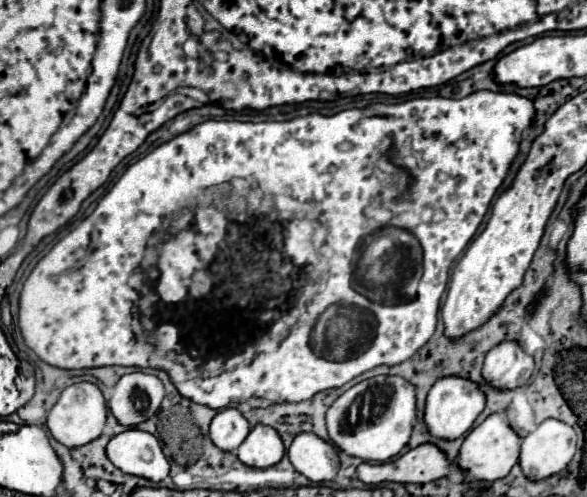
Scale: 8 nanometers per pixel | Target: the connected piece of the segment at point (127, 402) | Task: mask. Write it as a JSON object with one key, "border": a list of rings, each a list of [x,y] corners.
{"border":[[[135,371],[123,375],[113,387],[109,409],[125,427],[135,427],[155,415],[165,391],[157,375]]]}

